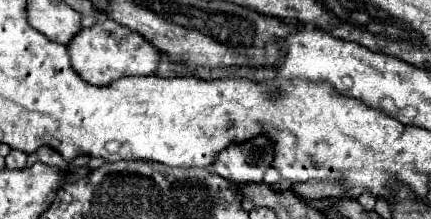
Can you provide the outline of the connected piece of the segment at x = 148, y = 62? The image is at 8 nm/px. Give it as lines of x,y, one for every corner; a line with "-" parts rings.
105,19
103,23
95,23
93,27
81,29
67,45
71,53
73,69
91,85
109,85
115,79
127,75
155,75
159,63
159,51
137,31
131,31
125,25
115,23
113,19

